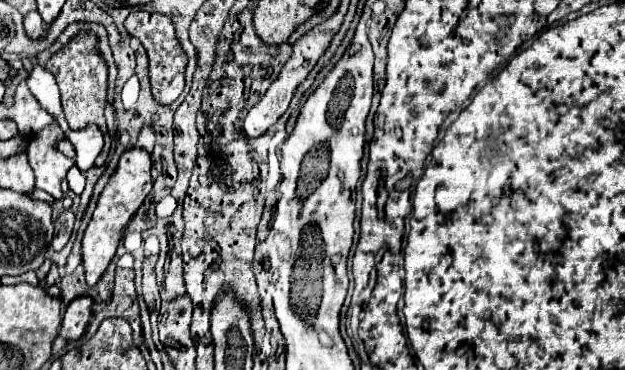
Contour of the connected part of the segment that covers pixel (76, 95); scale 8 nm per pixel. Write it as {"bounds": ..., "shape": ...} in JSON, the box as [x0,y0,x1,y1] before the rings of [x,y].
{"bounds":[46,35,108,135],"shape":[[[80,35],[76,37],[68,47],[64,47],[60,53],[52,55],[46,63],[46,71],[50,71],[58,83],[60,97],[62,97],[62,109],[66,115],[68,125],[74,131],[86,129],[88,125],[96,125],[104,135],[106,121],[104,121],[104,105],[106,105],[106,77],[108,69],[98,55],[94,35]]]}

